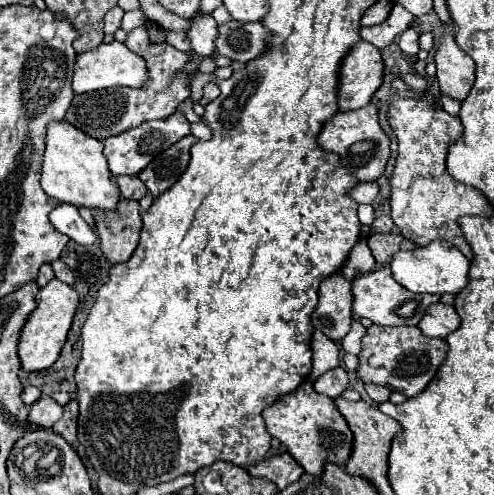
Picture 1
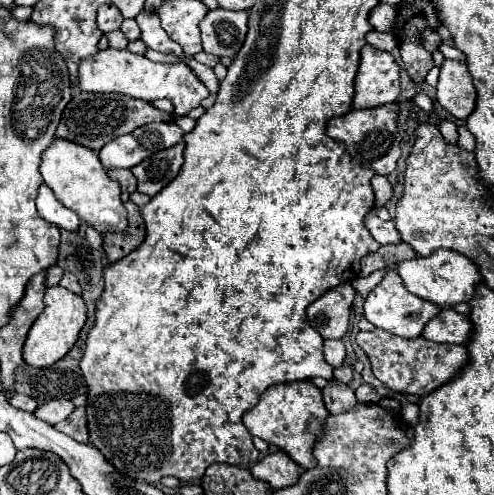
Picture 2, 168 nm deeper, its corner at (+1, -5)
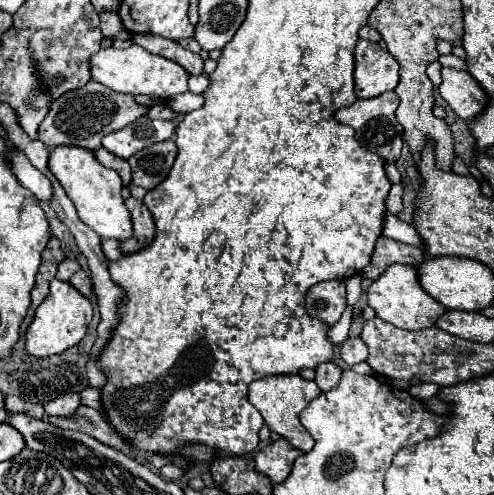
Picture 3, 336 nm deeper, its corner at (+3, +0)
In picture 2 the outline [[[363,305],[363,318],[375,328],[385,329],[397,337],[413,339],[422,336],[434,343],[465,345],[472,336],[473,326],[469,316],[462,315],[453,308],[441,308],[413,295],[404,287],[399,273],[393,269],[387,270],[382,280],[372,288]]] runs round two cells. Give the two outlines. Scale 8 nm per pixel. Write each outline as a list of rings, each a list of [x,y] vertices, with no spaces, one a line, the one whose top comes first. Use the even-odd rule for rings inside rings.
[[[387,270],[382,280],[372,288],[364,301],[364,317],[370,321],[375,328],[385,329],[389,333],[405,339],[413,339],[421,336],[426,323],[440,313],[441,307],[430,301],[425,301],[410,293],[400,278],[397,271]]]
[[[441,308],[440,313],[424,326],[422,337],[441,344],[465,345],[472,336],[470,317],[453,308]]]

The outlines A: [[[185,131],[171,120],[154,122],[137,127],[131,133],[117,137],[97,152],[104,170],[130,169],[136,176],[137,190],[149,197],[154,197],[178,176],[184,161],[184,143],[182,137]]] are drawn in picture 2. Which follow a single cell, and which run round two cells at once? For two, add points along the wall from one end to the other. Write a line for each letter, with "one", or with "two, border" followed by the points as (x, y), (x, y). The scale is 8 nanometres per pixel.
A: two, border (181, 142), (179, 141), (162, 150), (154, 151), (130, 169)

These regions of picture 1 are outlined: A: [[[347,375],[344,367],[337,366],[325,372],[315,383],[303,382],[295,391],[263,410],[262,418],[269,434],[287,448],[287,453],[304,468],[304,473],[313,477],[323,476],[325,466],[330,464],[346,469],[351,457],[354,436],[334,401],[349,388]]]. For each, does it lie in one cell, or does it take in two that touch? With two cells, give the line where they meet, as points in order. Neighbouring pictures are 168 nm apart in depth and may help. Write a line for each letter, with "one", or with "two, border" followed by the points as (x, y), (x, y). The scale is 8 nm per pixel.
A: two, border (313, 383), (312, 387), (316, 393), (321, 393), (333, 399)

